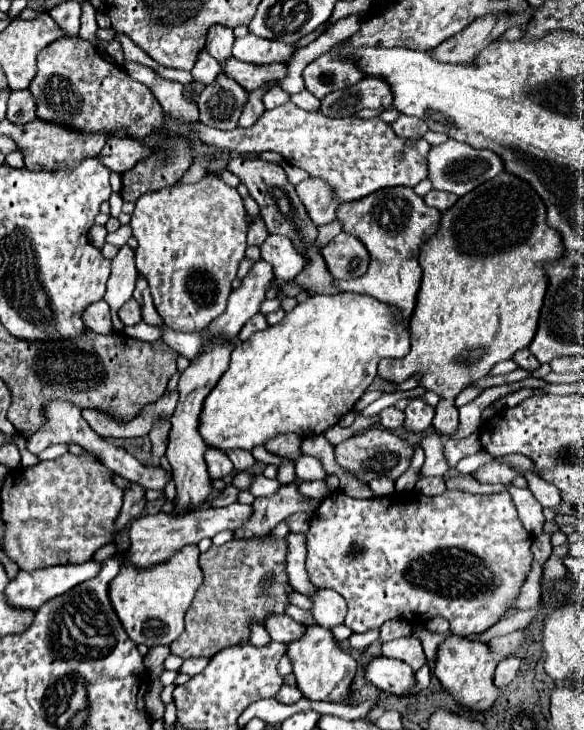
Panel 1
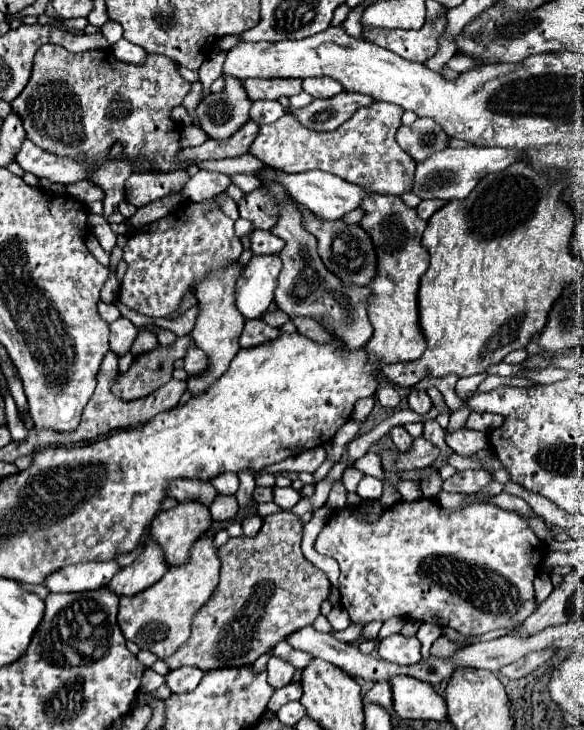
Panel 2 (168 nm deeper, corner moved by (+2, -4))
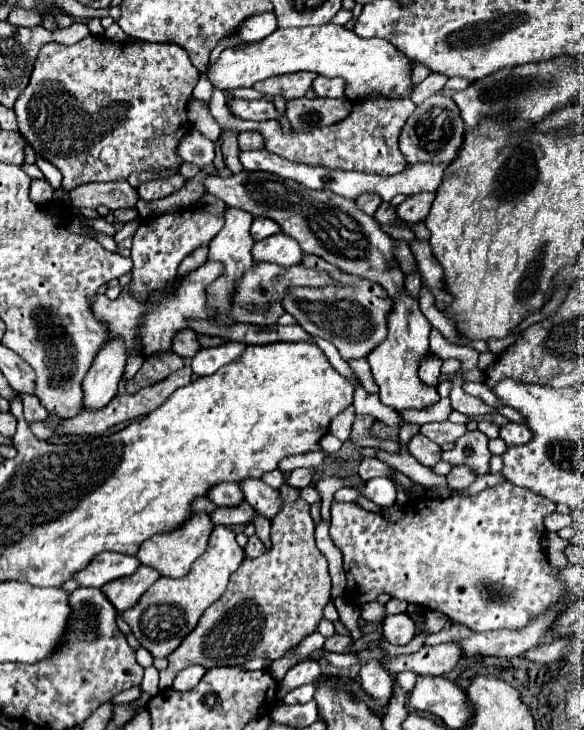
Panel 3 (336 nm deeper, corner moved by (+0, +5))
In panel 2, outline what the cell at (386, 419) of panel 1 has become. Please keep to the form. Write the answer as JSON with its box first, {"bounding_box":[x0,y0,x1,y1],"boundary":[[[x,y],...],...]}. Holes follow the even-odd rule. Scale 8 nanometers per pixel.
{"bounding_box":[391,427,413,453],"boundary":[[[393,427],[391,429],[391,439],[393,439],[393,443],[397,445],[397,449],[401,451],[401,453],[405,453],[405,451],[409,451],[409,447],[413,445],[413,437],[403,429],[403,427]]]}

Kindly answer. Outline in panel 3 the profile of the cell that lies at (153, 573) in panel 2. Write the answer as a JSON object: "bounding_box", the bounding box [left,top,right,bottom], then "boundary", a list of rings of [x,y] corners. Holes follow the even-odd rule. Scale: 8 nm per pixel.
{"bounding_box":[101,566,161,612],"boundary":[[[139,566],[135,570],[135,574],[131,576],[123,576],[123,578],[117,578],[117,580],[111,580],[107,582],[101,590],[103,594],[111,600],[111,604],[115,604],[115,608],[119,612],[131,608],[141,596],[143,592],[159,578],[161,574],[155,570],[155,568],[149,568],[149,566]]]}

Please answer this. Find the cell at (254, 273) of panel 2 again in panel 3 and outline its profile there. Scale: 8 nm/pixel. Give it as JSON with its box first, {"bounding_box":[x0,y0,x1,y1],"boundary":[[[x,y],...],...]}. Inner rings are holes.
{"bounding_box":[251,232,303,268],"boundary":[[[279,232],[271,238],[265,238],[263,242],[255,242],[251,254],[253,262],[273,262],[277,266],[289,268],[301,262],[303,250],[293,238],[287,238],[283,232]]]}

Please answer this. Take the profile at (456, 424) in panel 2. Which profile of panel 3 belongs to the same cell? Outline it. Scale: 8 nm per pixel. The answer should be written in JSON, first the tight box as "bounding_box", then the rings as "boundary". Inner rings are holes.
{"bounding_box":[421,420,467,446],"boundary":[[[449,420],[435,422],[435,424],[423,424],[421,426],[421,434],[427,436],[429,440],[433,440],[439,446],[443,446],[447,442],[455,442],[465,432],[467,432],[465,424],[451,424]]]}

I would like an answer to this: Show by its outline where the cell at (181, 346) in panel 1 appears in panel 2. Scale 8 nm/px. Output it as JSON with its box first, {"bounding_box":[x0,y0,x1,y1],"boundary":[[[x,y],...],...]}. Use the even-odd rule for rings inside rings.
{"bounding_box":[185,347,209,375],"boundary":[[[191,347],[185,355],[185,371],[189,375],[199,375],[201,371],[205,371],[209,359],[205,359],[205,351],[201,351],[199,347]]]}

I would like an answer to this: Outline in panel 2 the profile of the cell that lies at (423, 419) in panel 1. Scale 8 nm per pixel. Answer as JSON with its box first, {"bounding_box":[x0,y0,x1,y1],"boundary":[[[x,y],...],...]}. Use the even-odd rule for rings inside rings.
{"bounding_box":[407,389,431,415],"boundary":[[[413,389],[407,399],[409,399],[409,409],[419,413],[419,415],[425,415],[431,409],[431,399],[429,399],[427,391],[415,391]]]}

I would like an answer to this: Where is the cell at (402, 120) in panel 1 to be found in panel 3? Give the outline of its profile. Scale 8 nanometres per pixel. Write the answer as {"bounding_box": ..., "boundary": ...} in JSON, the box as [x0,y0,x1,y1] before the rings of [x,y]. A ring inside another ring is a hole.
{"bounding_box":[399,94,465,162],"boundary":[[[441,94],[429,96],[421,106],[415,108],[415,112],[405,122],[401,136],[399,136],[399,148],[405,154],[407,162],[451,162],[457,158],[457,152],[463,144],[465,126],[459,116],[459,108]]]}

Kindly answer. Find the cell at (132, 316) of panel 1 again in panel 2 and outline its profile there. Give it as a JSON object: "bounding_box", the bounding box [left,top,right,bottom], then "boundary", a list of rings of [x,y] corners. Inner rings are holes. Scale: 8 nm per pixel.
{"bounding_box":[109,317,137,357],"boundary":[[[125,317],[113,321],[109,327],[111,327],[111,351],[117,357],[123,357],[125,353],[129,353],[133,341],[137,337],[137,327]]]}

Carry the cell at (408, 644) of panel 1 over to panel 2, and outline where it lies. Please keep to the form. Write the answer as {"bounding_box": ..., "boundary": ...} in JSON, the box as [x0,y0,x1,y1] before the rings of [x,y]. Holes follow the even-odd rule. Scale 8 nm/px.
{"bounding_box":[379,633,421,665],"boundary":[[[393,633],[379,641],[379,657],[397,665],[413,665],[421,659],[421,643],[417,637],[403,637]]]}

